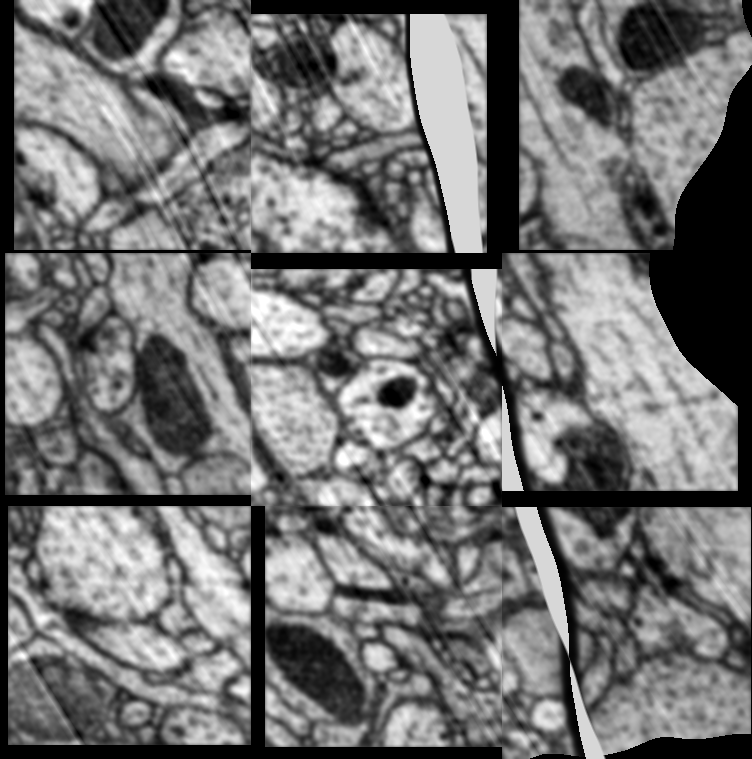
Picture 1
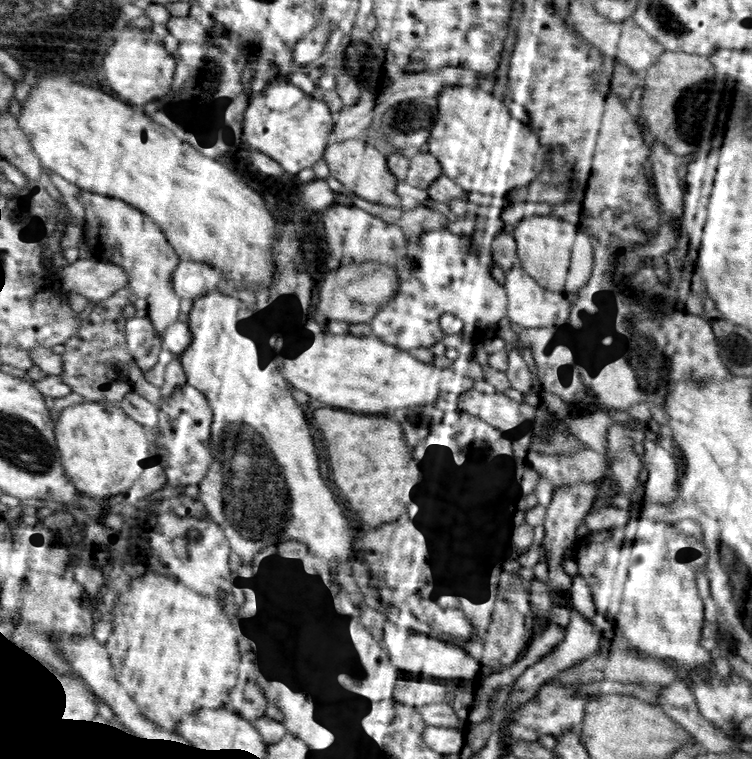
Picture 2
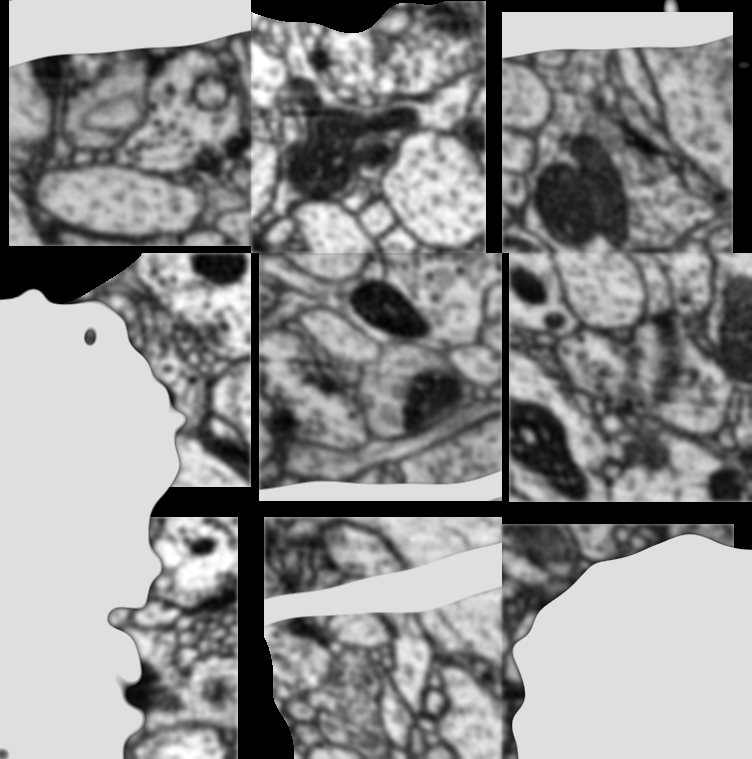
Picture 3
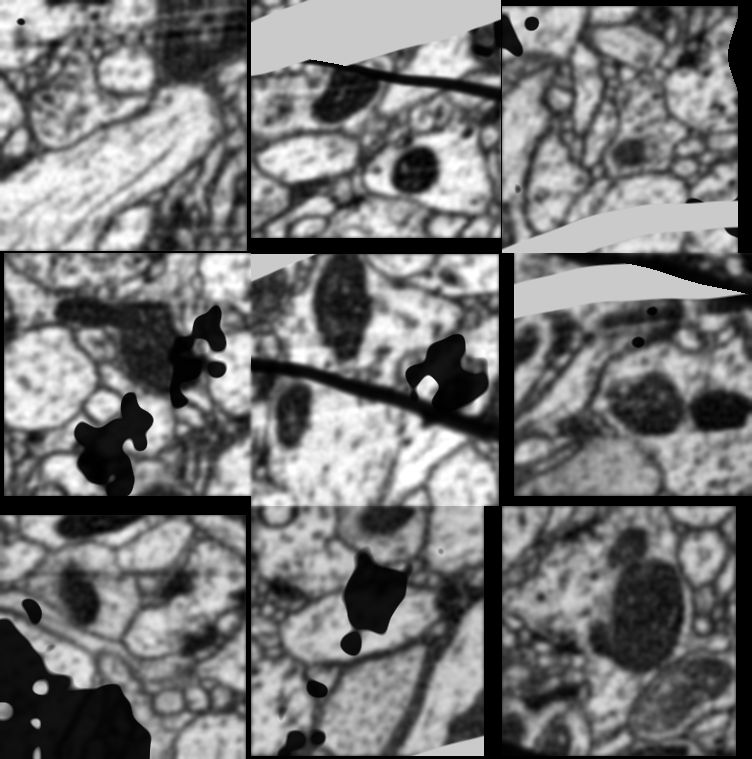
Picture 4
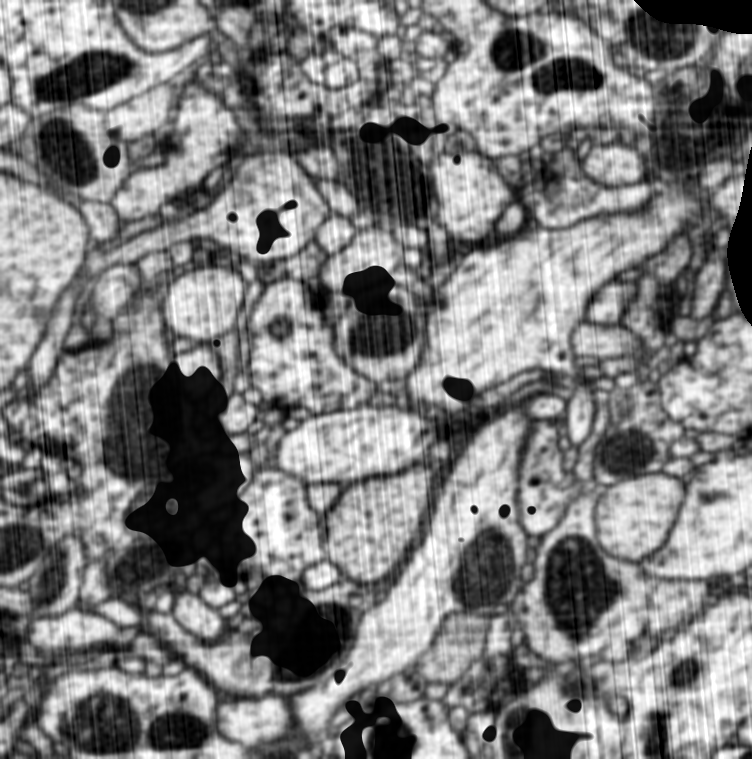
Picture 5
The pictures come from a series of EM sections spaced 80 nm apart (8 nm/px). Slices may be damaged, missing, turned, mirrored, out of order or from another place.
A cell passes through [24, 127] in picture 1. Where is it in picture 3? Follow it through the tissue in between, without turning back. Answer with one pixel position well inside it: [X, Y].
[362, 553]

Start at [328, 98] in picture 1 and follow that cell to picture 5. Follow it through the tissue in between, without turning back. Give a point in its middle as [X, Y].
[332, 234]

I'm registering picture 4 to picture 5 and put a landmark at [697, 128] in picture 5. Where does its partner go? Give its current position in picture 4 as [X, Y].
[205, 33]

